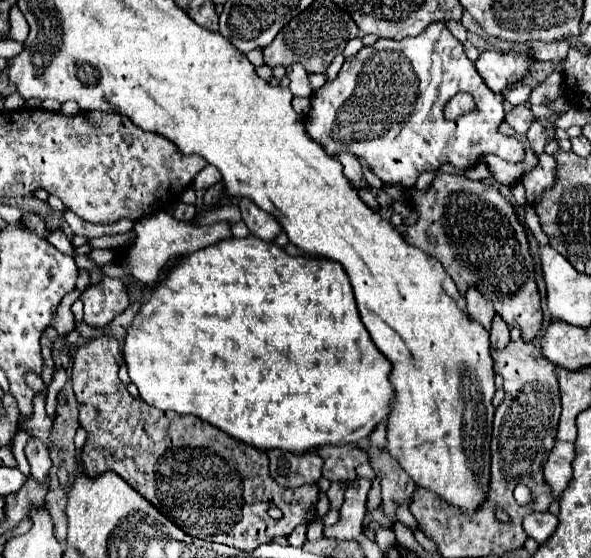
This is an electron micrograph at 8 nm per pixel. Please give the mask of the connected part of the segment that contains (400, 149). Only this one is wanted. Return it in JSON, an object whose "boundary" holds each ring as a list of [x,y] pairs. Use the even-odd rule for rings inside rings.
{"boundary":[[[433,22],[415,38],[379,38],[373,46],[363,46],[355,56],[345,58],[337,78],[327,82],[311,96],[311,110],[305,116],[305,130],[309,138],[313,138],[329,156],[337,158],[341,152],[349,152],[363,158],[373,174],[383,180],[383,184],[401,184],[411,188],[421,172],[437,170],[447,162],[455,168],[469,168],[485,154],[497,154],[503,160],[521,162],[525,158],[521,142],[497,132],[503,116],[503,94],[495,94],[487,88],[475,70],[475,64],[465,56],[461,42],[445,28],[443,22]],[[457,92],[469,92],[479,110],[447,120],[443,116],[443,108]]]}

